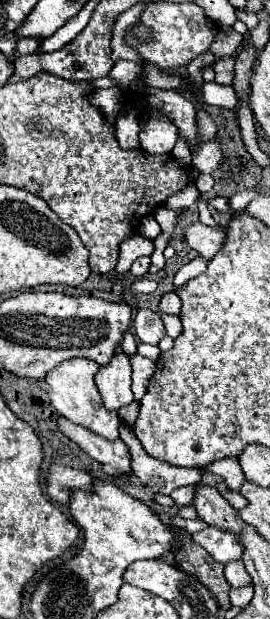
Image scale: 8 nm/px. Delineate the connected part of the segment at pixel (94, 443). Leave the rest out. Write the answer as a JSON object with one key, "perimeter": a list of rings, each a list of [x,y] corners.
{"perimeter":[[[58,417],[58,431],[62,435],[66,435],[72,443],[76,443],[86,455],[96,459],[98,463],[108,463],[118,473],[130,473],[132,471],[128,449],[120,439],[108,441],[108,439],[92,433],[90,429],[76,425],[64,417]]]}

